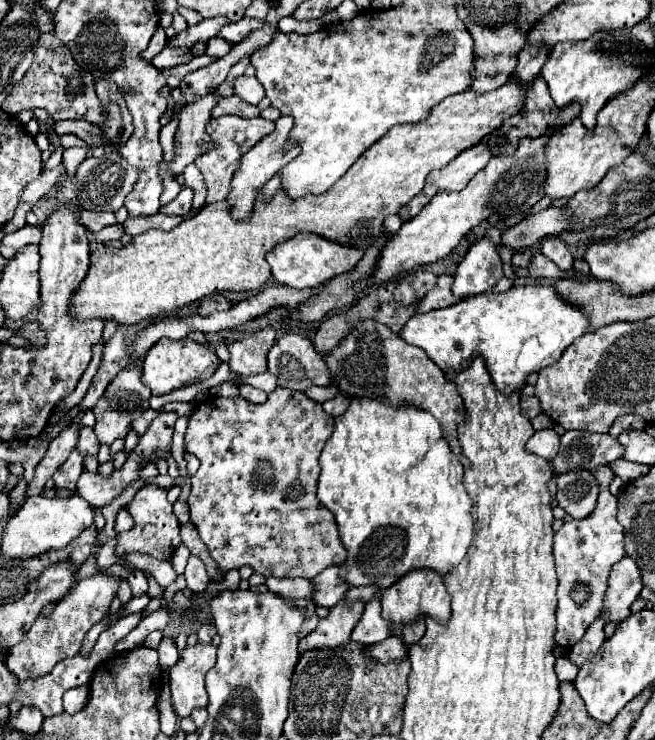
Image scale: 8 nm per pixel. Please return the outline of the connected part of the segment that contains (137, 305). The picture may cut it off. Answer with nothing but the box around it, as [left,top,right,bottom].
[72,82,526,326]

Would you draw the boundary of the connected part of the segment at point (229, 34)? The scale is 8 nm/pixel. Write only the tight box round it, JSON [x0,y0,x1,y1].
[218,18,262,42]

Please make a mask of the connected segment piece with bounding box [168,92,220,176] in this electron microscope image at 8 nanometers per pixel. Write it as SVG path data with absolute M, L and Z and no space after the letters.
M208 92L198 100L186 104L180 112L180 124L176 130L174 160L168 162L168 172L172 176L182 174L184 166L194 162L198 156L212 147L210 136L206 134L206 124L212 120L212 110L220 102L216 92Z

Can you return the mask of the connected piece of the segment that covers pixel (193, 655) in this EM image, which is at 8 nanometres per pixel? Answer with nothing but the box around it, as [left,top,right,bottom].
[170,644,216,718]

